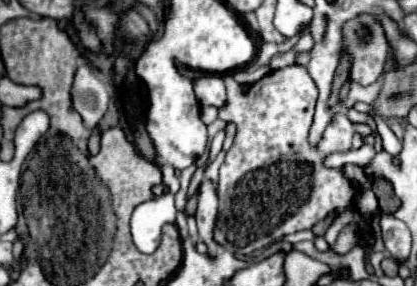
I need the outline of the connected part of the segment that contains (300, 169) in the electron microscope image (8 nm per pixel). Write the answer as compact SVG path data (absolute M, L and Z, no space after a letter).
M299 64L273 70L249 88L235 82L231 74L225 74L225 86L227 106L219 108L219 118L237 124L239 140L233 140L219 170L219 214L213 228L213 240L219 246L231 254L249 256L287 234L311 228L331 212L341 214L355 206L359 188L343 168L325 168L323 160L327 154L351 150L353 134L371 130L371 126L355 124L345 112L339 112L331 118L319 144L311 148L307 134L313 120L317 86L307 68Z

